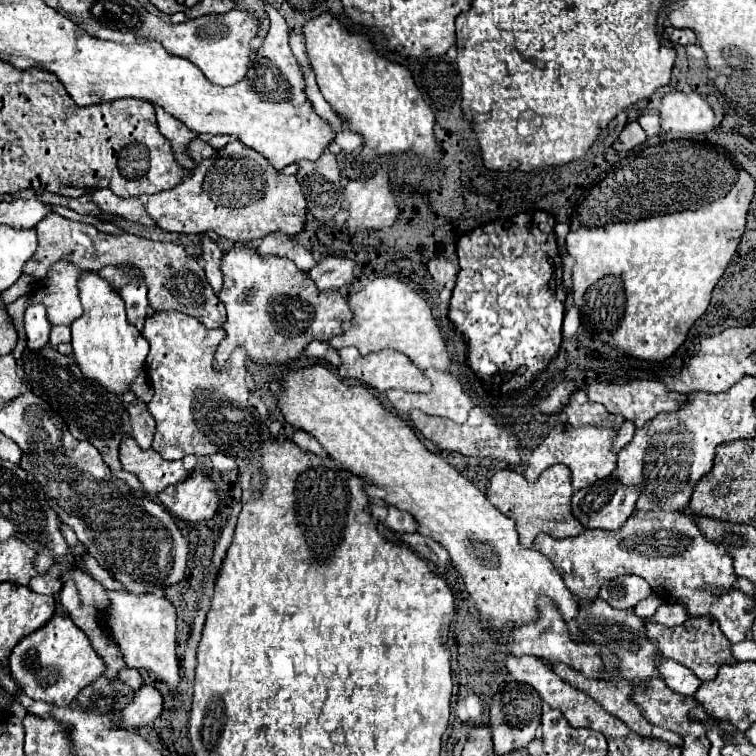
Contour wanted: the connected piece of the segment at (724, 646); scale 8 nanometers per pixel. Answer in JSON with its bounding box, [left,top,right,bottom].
[645,618,737,682]

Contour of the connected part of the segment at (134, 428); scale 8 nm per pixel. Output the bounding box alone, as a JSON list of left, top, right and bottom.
[127,402,155,450]

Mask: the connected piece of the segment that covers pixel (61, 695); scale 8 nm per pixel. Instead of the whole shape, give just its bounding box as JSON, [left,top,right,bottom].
[9,616,105,706]

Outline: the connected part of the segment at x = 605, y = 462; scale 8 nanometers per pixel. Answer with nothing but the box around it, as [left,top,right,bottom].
[523,424,617,490]

